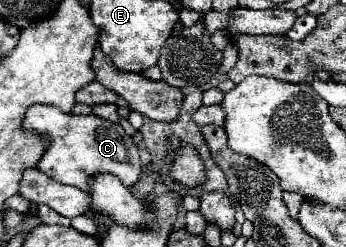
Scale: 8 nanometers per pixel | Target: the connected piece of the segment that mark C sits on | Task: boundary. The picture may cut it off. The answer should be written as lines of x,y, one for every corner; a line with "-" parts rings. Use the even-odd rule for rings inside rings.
30,107
24,119
24,127
34,133
46,133
52,137
50,149
40,159
38,169
50,175
52,179
78,187
82,191
90,191
90,181
100,173
110,173
118,177
126,187
132,187
140,173
140,157
138,147
132,137
116,123
110,123
96,115
66,115
58,111
58,107

